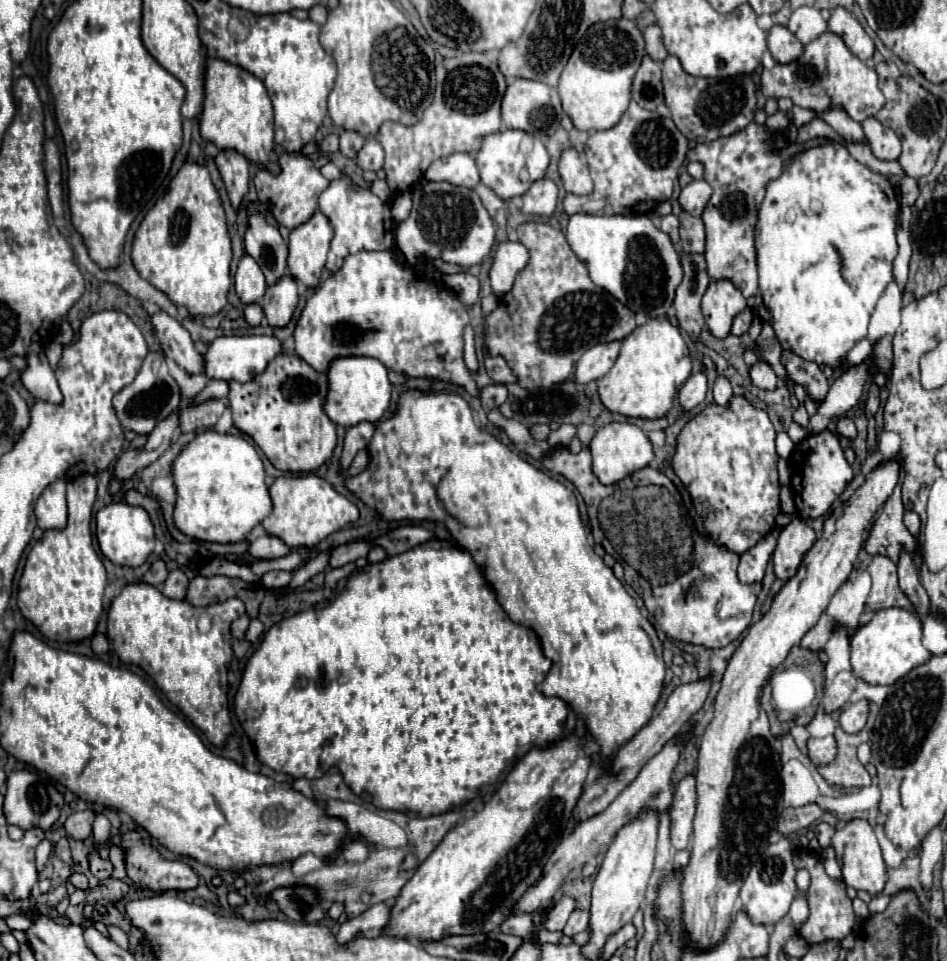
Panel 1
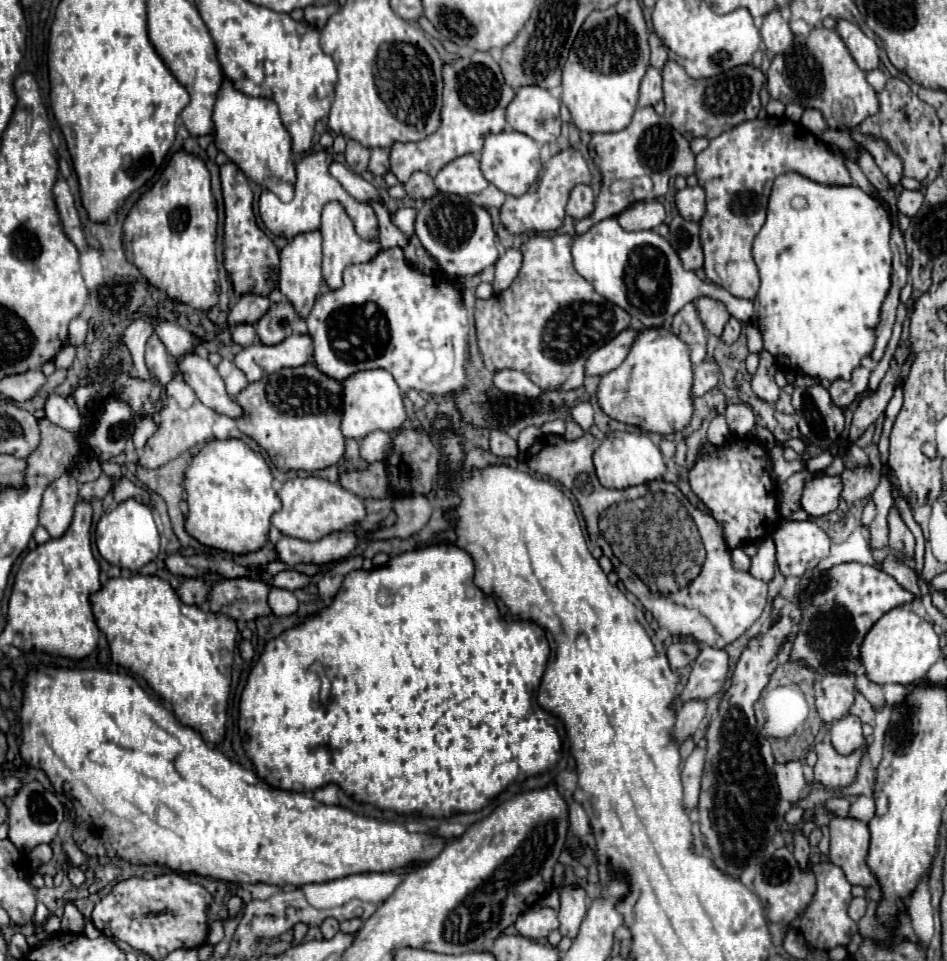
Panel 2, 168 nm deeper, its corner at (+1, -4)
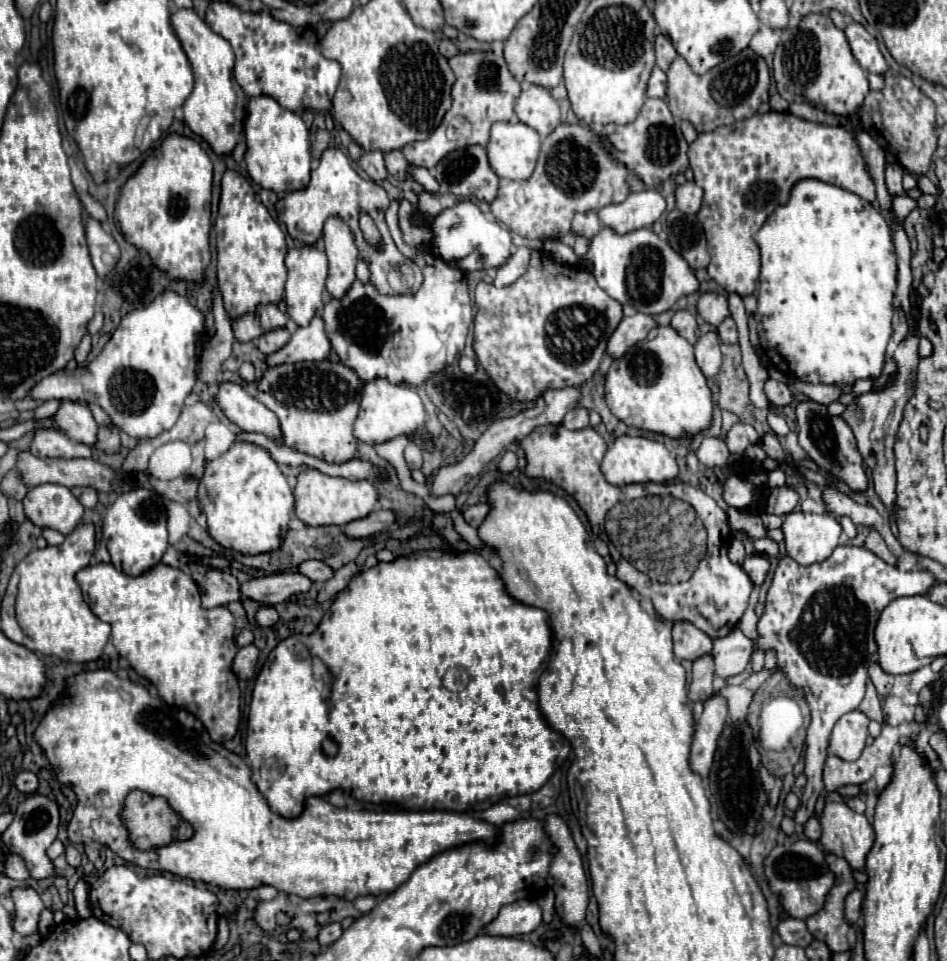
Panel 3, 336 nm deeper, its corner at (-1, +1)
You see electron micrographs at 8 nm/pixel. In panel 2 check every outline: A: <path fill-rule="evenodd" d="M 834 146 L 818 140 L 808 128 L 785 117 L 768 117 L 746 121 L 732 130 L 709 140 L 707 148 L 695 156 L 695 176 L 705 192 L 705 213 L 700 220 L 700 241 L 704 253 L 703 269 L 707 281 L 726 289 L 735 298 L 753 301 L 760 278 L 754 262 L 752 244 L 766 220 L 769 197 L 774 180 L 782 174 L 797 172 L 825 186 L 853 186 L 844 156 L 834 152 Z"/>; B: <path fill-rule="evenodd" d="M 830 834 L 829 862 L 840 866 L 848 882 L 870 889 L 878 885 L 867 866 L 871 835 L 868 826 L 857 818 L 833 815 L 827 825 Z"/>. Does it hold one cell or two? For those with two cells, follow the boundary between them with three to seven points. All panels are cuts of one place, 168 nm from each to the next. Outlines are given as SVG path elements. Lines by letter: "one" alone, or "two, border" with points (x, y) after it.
A: one
B: one

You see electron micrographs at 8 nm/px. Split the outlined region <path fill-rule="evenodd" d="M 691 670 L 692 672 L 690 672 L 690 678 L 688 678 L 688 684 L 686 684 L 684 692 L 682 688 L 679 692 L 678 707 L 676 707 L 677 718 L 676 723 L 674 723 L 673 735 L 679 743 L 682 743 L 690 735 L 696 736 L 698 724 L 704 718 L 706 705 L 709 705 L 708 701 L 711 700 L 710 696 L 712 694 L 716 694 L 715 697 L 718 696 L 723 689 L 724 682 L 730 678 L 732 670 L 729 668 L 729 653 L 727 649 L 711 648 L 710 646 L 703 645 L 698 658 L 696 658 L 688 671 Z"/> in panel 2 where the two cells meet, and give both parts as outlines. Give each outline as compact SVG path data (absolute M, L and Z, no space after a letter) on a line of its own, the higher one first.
M703 645L698 658L688 671L691 670L684 692L682 688L679 692L678 704L693 698L710 701L712 694L716 694L715 697L720 694L724 682L730 678L732 672L727 649Z
M693 698L693 700L678 704L673 735L679 743L682 743L690 735L696 736L698 724L706 714L706 705L709 705L709 702L699 698Z

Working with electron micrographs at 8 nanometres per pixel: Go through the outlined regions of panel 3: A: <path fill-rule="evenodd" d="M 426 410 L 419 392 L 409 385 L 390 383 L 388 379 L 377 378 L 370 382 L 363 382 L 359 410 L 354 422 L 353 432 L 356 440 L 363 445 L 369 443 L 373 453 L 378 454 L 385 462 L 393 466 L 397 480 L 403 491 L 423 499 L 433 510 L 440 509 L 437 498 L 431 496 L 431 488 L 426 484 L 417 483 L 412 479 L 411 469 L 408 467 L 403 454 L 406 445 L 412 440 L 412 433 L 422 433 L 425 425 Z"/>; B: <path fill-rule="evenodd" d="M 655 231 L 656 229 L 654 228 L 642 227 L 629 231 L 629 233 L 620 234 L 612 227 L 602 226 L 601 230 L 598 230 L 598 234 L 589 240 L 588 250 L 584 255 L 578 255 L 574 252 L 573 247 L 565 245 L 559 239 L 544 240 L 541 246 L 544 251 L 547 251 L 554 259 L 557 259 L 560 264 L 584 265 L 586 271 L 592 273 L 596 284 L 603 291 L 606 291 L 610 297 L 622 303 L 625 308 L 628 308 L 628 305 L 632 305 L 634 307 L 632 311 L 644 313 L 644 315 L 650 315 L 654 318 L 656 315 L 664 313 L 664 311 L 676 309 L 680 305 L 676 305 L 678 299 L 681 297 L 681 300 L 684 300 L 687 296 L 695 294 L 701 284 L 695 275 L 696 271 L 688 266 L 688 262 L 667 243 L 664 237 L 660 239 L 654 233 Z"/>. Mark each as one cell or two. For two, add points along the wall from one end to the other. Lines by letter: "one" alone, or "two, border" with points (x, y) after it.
A: two, border (411, 437), (406, 434), (399, 434), (384, 442), (377, 442), (371, 447)
B: one

